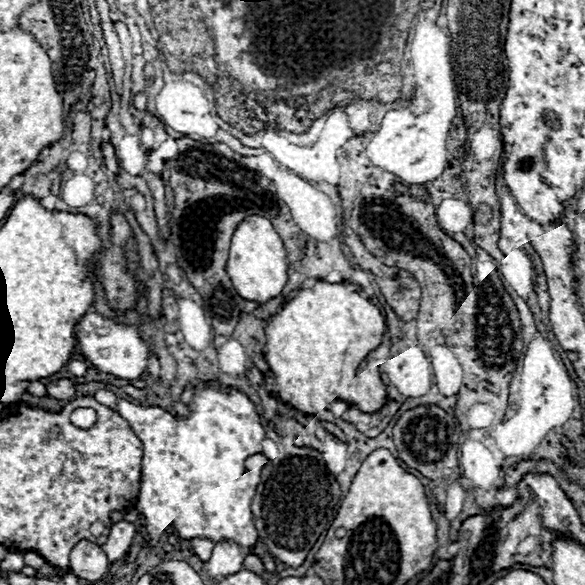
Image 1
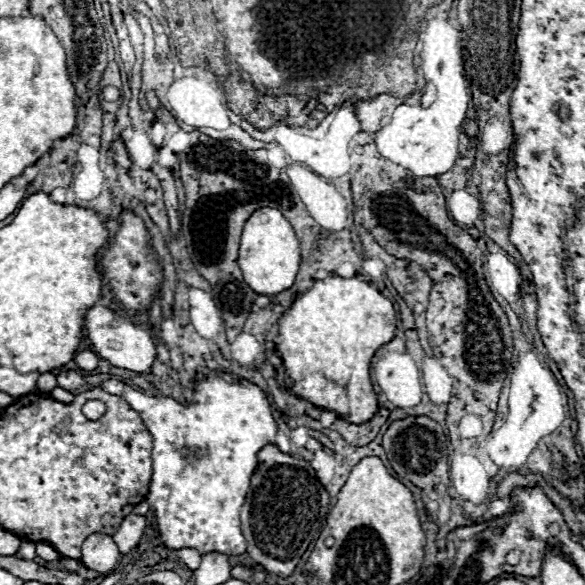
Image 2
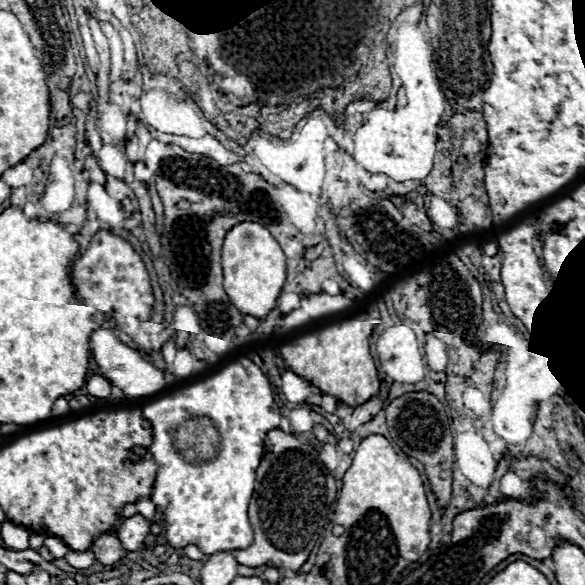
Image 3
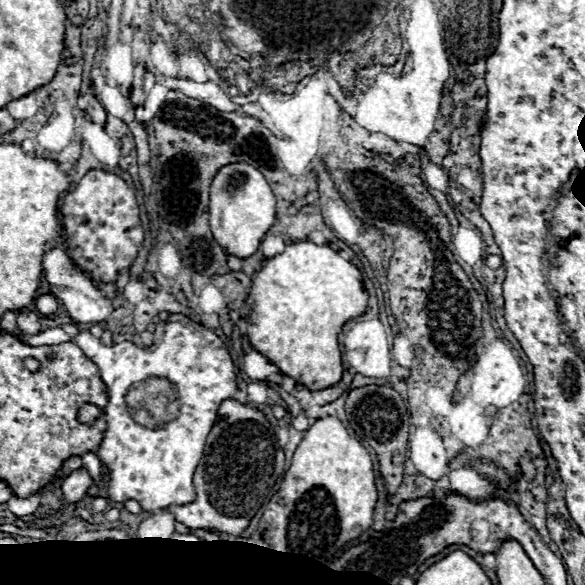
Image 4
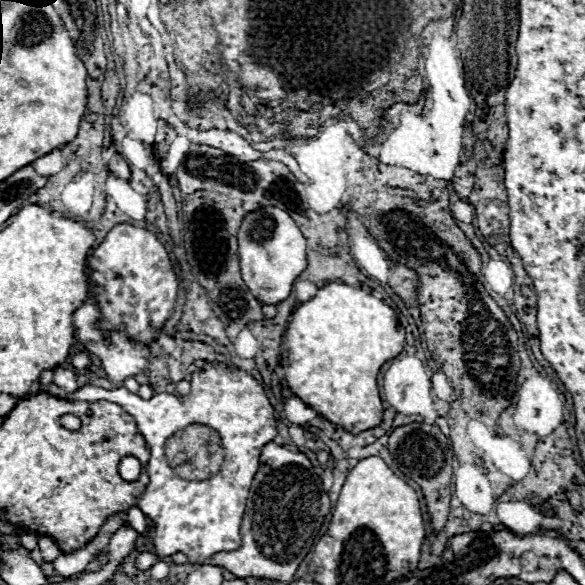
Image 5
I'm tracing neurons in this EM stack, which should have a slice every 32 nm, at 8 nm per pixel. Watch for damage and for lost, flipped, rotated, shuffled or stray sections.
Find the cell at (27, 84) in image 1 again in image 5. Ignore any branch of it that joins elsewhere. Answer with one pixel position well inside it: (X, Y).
(18, 92)

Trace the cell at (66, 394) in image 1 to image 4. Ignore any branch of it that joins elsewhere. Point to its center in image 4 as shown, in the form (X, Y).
(29, 323)

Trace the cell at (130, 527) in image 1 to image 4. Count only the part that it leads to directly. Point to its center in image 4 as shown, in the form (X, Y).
(76, 486)

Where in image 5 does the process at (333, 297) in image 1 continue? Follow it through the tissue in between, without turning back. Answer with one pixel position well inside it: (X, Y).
(335, 343)

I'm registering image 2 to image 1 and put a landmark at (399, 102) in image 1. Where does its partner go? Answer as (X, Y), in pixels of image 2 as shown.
(410, 93)

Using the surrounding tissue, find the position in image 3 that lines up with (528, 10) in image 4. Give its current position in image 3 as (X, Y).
(518, 38)

